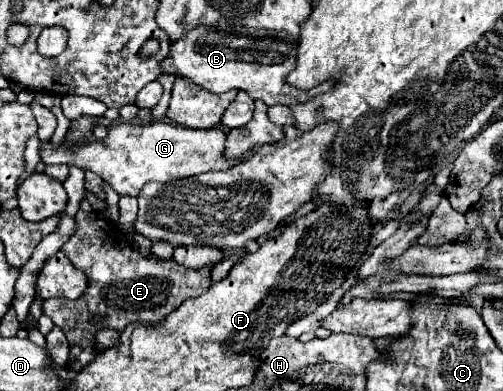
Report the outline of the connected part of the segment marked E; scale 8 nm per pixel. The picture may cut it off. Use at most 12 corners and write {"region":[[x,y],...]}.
{"region":[[79,210],[61,250],[85,272],[77,300],[41,308],[69,368],[95,332],[159,324],[211,286],[211,268],[145,258],[99,212]]}

